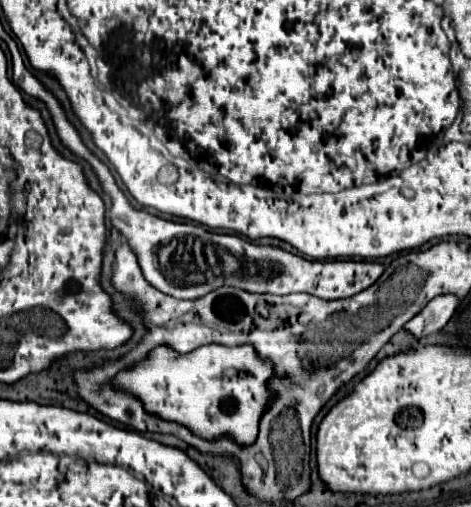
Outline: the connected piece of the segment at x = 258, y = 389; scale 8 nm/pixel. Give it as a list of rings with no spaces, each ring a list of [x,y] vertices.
[[[210,344],[188,354],[176,354],[162,346],[152,350],[142,364],[120,372],[114,384],[138,396],[148,412],[180,422],[198,436],[230,434],[238,444],[252,444],[258,434],[258,420],[270,402],[266,388],[268,378],[274,374],[270,368],[270,362],[260,360],[252,346],[226,348]]]

